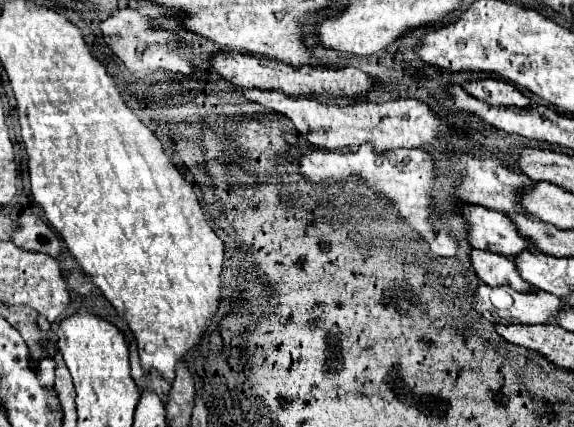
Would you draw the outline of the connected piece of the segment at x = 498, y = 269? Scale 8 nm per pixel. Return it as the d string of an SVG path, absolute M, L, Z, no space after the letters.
M473 250L471 262L477 272L477 276L487 286L509 286L517 292L529 292L529 282L525 282L517 270L515 260L505 258L501 254L485 252L485 250Z

